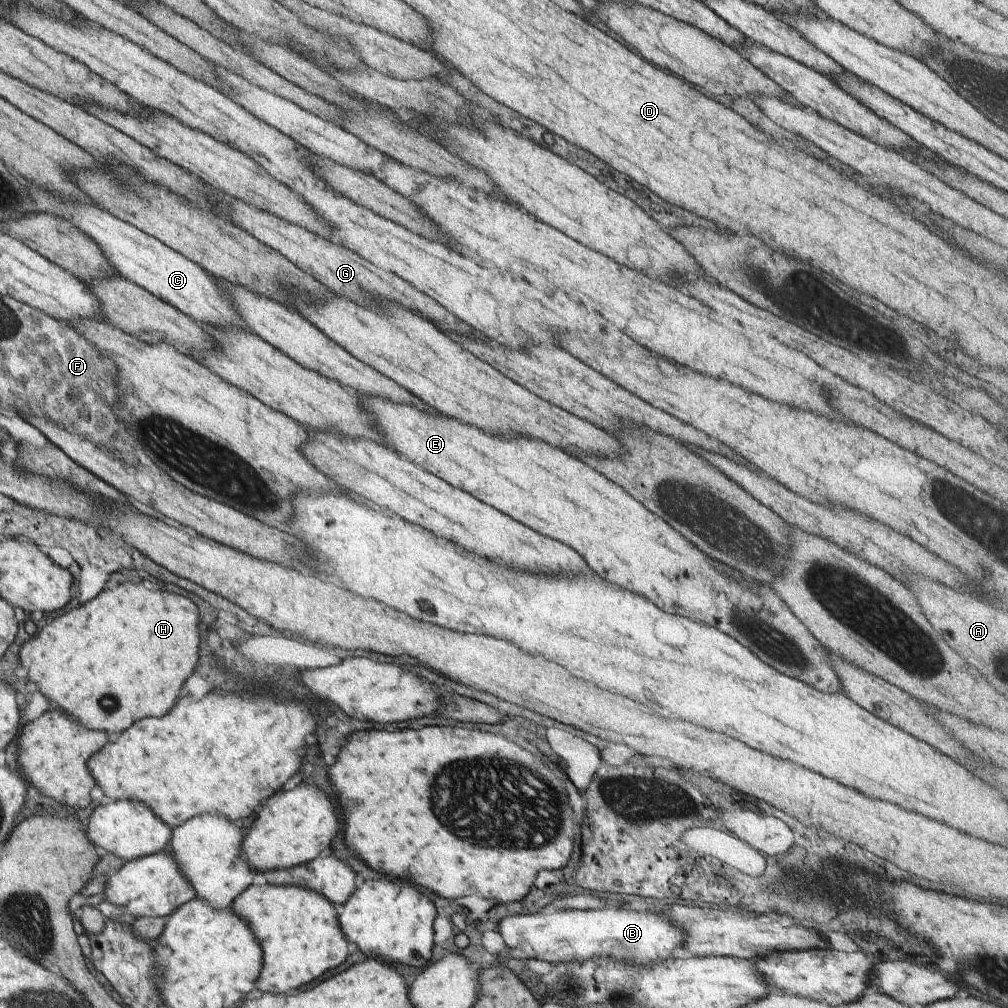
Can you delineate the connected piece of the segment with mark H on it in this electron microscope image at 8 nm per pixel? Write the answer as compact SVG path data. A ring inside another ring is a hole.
M125 582L112 590L102 591L90 602L80 604L78 608L74 608L62 616L49 618L46 625L40 630L39 636L29 639L21 646L19 659L21 665L28 672L28 680L36 684L38 693L42 693L51 703L56 705L56 708L66 711L82 726L93 731L104 731L114 737L123 730L130 729L136 721L146 718L146 716L160 717L172 710L172 706L176 704L176 700L180 696L182 684L186 682L186 678L194 672L194 668L198 664L198 644L200 644L198 608L194 606L194 602L190 602L186 596L180 596L180 594L170 594L170 592L162 592L162 590L148 590L140 584Z

